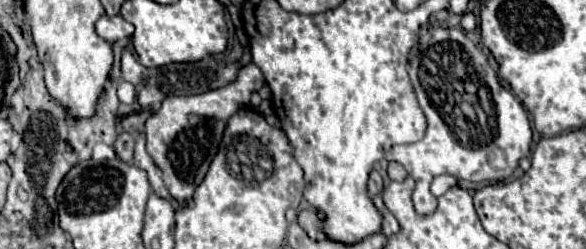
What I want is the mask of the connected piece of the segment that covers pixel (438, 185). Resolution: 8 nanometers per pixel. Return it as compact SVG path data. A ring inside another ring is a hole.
M438 175L438 177L432 181L430 191L432 191L432 195L440 197L440 195L442 195L442 193L446 193L452 185L456 185L456 179L454 179L452 175Z

